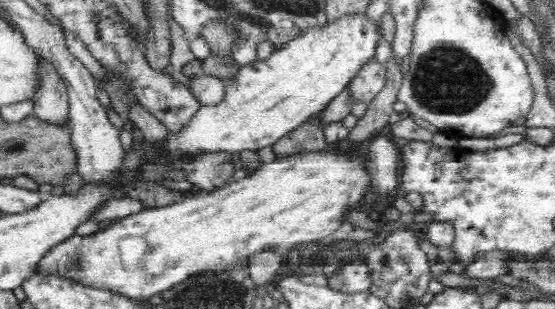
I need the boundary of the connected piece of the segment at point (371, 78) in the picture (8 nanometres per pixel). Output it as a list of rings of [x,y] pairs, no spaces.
[[[372,57],[358,73],[352,77],[351,100],[362,100],[368,104],[386,85],[387,77],[385,65],[381,65],[375,57]]]

